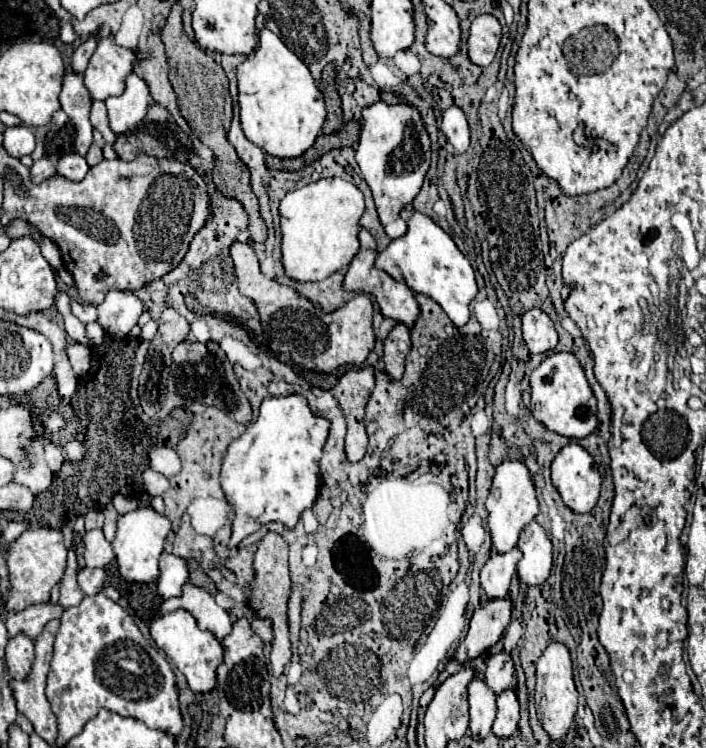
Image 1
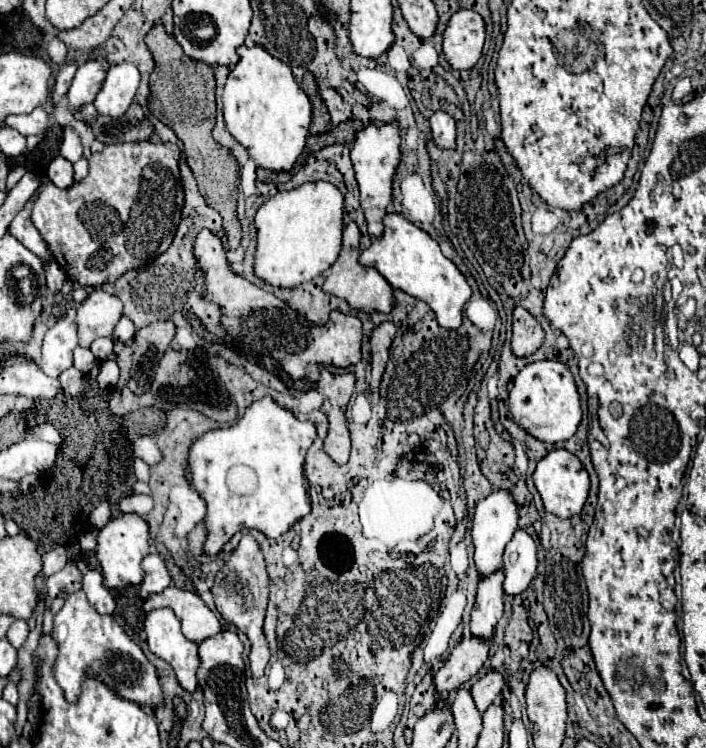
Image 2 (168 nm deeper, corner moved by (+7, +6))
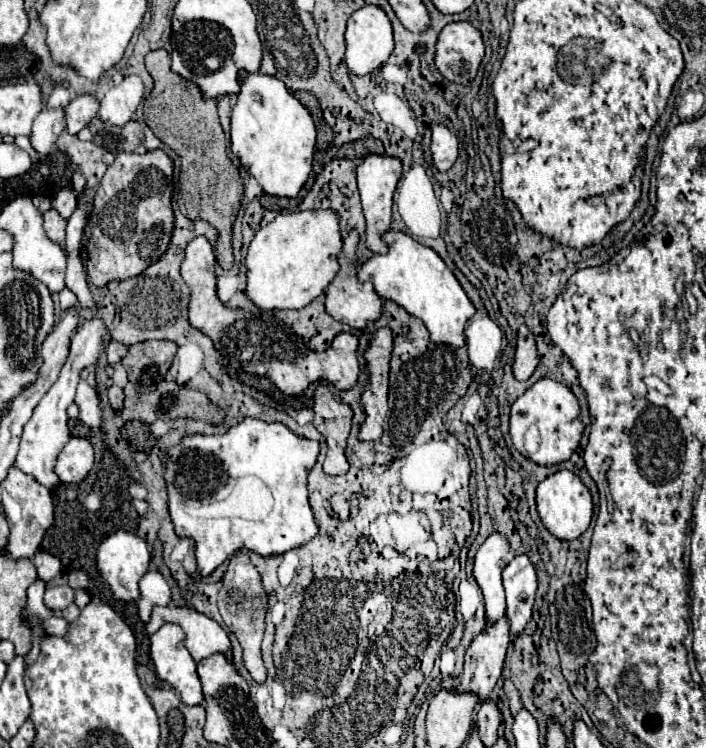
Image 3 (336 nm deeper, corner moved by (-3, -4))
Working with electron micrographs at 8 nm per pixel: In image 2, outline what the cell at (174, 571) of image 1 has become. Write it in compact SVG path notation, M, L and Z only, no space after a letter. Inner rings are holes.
M150 554L142 560L142 570L144 570L144 580L140 584L140 598L146 598L148 594L156 592L160 594L166 586L170 586L170 574L166 570L164 560L158 554Z

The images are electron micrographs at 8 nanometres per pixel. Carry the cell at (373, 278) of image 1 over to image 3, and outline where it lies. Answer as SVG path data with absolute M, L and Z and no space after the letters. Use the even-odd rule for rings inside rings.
M352 230L346 238L344 238L344 248L340 252L340 272L336 274L336 278L332 280L332 284L326 290L326 310L332 318L352 326L352 328L366 328L368 322L376 322L382 316L382 304L384 300L376 294L372 284L362 284L358 280L358 258L356 258L356 248L358 248L358 232Z

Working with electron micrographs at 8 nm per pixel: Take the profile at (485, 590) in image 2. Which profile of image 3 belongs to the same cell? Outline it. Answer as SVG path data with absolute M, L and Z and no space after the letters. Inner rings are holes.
M508 616L500 618L500 622L488 622L486 628L472 640L466 650L464 672L460 676L458 692L476 692L480 700L486 700L492 692L494 684L500 678L506 648L510 642Z

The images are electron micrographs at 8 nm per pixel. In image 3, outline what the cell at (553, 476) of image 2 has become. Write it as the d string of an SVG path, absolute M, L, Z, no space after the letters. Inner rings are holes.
M558 470L546 476L536 488L536 510L544 522L544 526L560 540L574 540L586 532L592 520L592 494L578 474L572 470Z

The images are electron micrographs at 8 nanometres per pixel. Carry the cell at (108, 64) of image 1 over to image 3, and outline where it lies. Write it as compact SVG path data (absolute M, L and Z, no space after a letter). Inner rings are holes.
M92 94L74 98L66 106L66 130L70 134L78 134L98 114L98 108L100 108L100 104L98 104L96 96L92 96Z

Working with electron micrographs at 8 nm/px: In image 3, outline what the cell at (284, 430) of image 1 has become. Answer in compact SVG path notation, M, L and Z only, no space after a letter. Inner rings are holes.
M246 418L244 422L232 426L226 434L214 434L214 436L194 434L194 436L186 436L178 446L174 446L168 452L168 458L164 462L164 466L166 466L164 478L166 478L166 484L168 484L168 510L170 510L170 518L174 522L174 530L176 530L178 536L186 536L186 538L194 540L194 544L196 544L196 560L198 560L198 574L200 576L212 574L222 562L226 562L234 552L238 552L242 548L248 548L248 550L252 550L252 552L256 552L260 556L276 556L276 554L284 554L288 550L292 550L292 548L298 548L298 546L306 544L308 540L312 540L316 536L318 526L314 522L314 514L312 514L312 508L308 504L308 486L306 486L306 480L308 480L310 468L318 460L318 454L320 454L320 442L318 440L302 438L302 436L294 434L288 426L284 426L280 422L264 422L264 420L258 420L258 418ZM188 454L196 456L196 460L190 464L190 468L188 468Z

